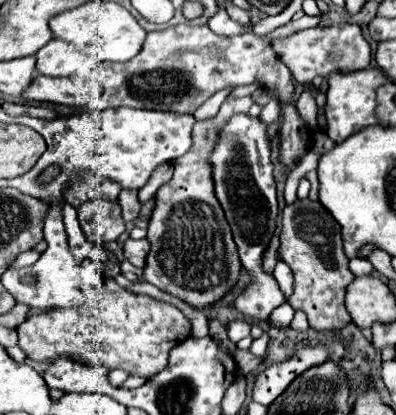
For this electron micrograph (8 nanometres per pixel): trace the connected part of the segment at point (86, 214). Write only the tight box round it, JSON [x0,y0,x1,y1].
[77,198,125,244]

